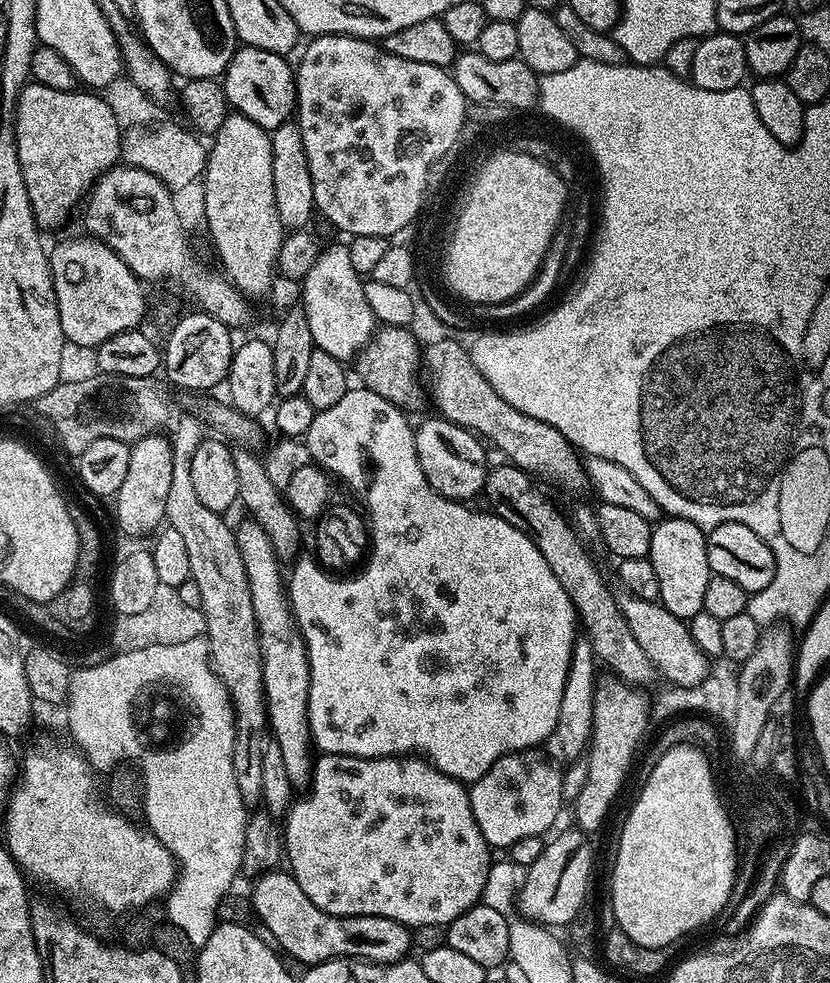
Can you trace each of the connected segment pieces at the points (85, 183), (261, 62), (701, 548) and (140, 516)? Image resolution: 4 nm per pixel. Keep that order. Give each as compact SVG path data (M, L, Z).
M29 82L16 103L14 127L22 182L26 182L26 194L30 194L32 213L41 230L62 227L96 181L117 167L122 156L118 119L103 95L88 90L50 90L50 86Z
M237 47L226 66L222 83L229 109L240 112L250 122L258 122L269 134L293 119L296 111L296 74L293 65L270 50Z
M677 516L661 519L653 527L646 558L654 566L654 574L658 574L659 603L670 610L670 614L687 622L704 610L702 597L706 594L706 582L710 582L713 575L710 562L706 562L705 529Z
M164 434L143 436L130 447L130 467L114 497L116 520L128 536L151 537L165 523L166 493L170 490L172 446Z

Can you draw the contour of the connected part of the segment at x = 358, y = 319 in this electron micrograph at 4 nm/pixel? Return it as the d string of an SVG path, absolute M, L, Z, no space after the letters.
M347 243L332 244L318 254L314 266L304 276L304 301L302 307L306 322L310 322L310 334L314 334L317 348L334 354L341 362L348 362L360 353L377 331L378 322L366 303L364 280L350 262Z

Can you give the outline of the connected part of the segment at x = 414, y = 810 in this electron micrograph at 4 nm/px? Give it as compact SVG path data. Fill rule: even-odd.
M416 754L382 758L317 755L312 766L310 787L301 795L304 796L301 800L292 800L288 814L282 820L282 843L287 871L291 872L298 886L302 886L302 894L306 894L306 898L310 898L310 902L314 902L318 910L326 910L326 914L390 918L394 922L405 924L409 930L432 928L435 924L446 926L451 920L458 918L458 914L481 903L486 886L486 874L490 867L490 847L475 821L468 795L469 789L461 781L442 774L442 770L438 770L433 764L428 763L427 759Z

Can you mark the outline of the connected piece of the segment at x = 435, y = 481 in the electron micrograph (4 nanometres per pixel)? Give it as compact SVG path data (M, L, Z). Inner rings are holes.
M443 418L435 419L415 425L418 462L435 492L451 500L472 502L475 496L479 497L483 493L488 477L490 461L484 453L485 445L475 432Z

